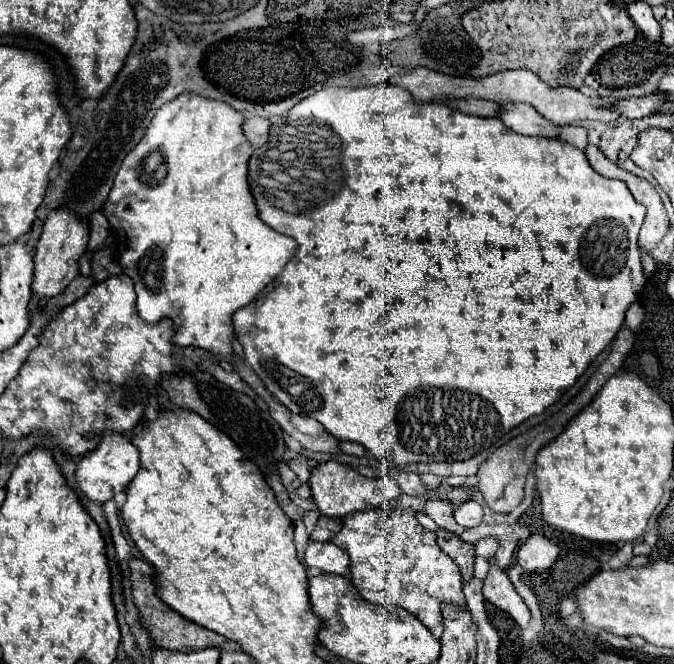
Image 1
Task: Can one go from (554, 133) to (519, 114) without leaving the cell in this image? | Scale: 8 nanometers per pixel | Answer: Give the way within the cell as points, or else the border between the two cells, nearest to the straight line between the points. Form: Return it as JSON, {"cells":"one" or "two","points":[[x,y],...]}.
{"cells":"one","points":[[523,122]]}

